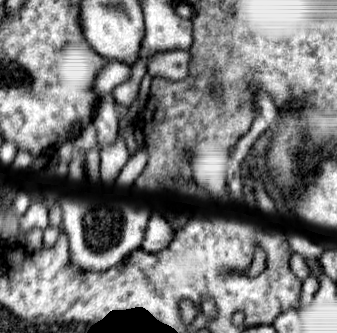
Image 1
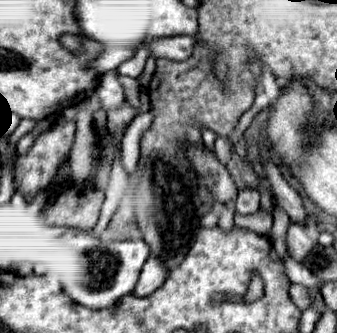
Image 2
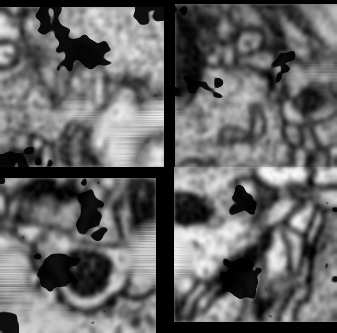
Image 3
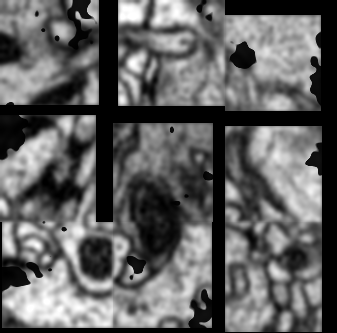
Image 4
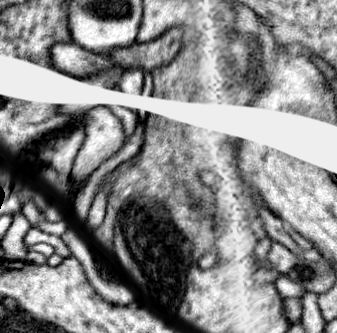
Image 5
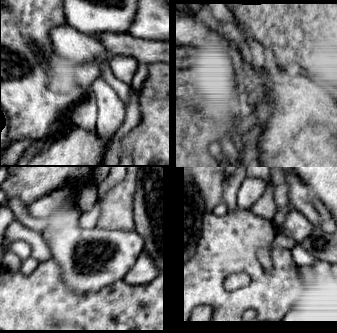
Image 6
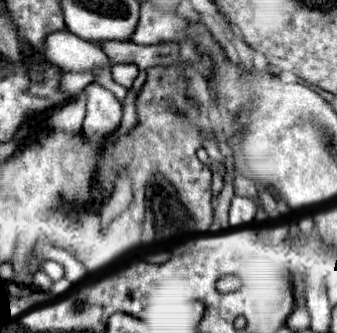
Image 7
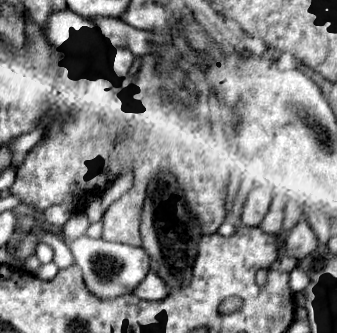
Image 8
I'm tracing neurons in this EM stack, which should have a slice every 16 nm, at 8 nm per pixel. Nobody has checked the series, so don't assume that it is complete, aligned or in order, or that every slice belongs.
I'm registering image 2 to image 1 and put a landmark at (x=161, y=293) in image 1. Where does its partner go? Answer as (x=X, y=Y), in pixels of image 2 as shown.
(x=154, y=332)

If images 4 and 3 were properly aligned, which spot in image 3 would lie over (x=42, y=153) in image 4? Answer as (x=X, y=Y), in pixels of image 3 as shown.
(x=231, y=312)

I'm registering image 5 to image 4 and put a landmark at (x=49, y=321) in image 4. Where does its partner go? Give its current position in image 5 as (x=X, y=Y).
(x=59, y=315)

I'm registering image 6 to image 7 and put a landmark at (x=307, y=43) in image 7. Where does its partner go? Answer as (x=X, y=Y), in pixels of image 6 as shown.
(x=304, y=22)

